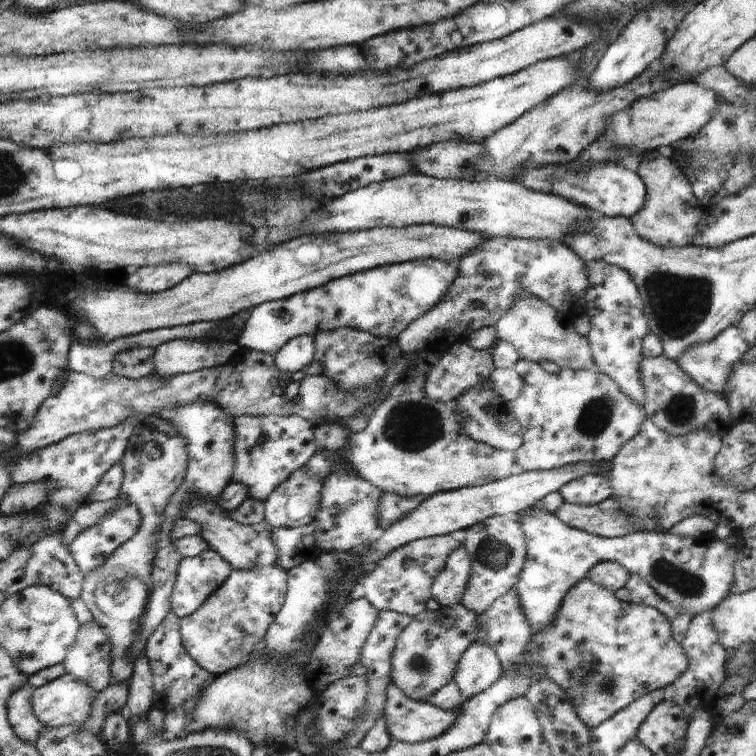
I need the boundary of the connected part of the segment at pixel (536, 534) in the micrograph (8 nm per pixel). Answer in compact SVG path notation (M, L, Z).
M532 510L528 514L521 514L517 519L524 530L527 554L514 590L517 590L518 602L522 606L522 612L525 612L524 616L532 632L538 632L540 628L548 626L554 620L560 608L560 602L564 600L568 590L576 586L580 580L586 579L588 572L600 562L616 562L630 575L644 578L646 584L661 598L670 602L672 607L688 612L690 616L698 616L704 614L706 610L718 607L720 602L729 596L732 582L734 582L733 569L738 556L737 547L728 546L728 542L719 540L713 533L691 538L677 536L670 532L640 531L630 532L620 538L608 538L567 526L550 512Z

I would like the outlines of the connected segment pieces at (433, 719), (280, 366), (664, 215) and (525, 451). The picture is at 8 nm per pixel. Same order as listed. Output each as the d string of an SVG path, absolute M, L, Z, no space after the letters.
M390 682L386 688L386 704L384 704L384 717L388 732L393 740L406 743L427 742L442 736L448 728L454 726L458 712L462 712L462 705L456 710L441 710L427 701L416 701L408 698L402 690Z
M308 335L298 336L286 342L286 345L274 354L275 366L282 378L295 378L301 370L314 361L314 337Z
M654 150L643 154L636 173L642 178L647 190L644 207L629 219L636 234L660 248L682 248L692 245L703 209L698 206L698 200L686 176L679 169L678 162L673 158L661 156Z
M519 359L513 369L524 378L526 384L524 392L518 398L514 398L508 406L523 432L523 444L515 452L523 471L556 470L580 462L611 462L618 450L638 434L640 424L647 418L642 406L626 398L612 378L596 369L564 368L556 374L549 374L539 364L524 359Z

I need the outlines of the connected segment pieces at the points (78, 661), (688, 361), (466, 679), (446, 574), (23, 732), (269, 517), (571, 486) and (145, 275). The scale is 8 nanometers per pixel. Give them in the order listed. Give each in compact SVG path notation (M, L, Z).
M92 618L88 624L79 624L79 635L62 666L80 678L90 690L102 693L112 684L112 646L104 630Z
M733 325L732 327L722 330L722 332L720 332L714 340L710 340L710 342L700 342L700 344L690 346L690 348L676 360L676 364L680 366L700 388L704 388L706 392L723 395L733 366L743 358L749 349L750 347L746 344L746 340L744 340L742 330L736 325Z
M476 640L462 654L456 666L453 682L465 700L487 690L502 674L496 652L487 640Z
M463 545L454 550L432 582L431 598L441 607L461 604L471 574L471 561Z
M28 683L18 688L16 692L12 692L11 698L7 701L7 718L16 736L24 742L32 742L36 745L44 725L35 716L32 693L33 688Z
M306 466L290 474L264 503L264 521L272 528L308 525L320 510L322 484Z
M586 474L564 484L559 491L566 503L598 505L612 495L608 474Z
M186 264L144 266L130 271L123 285L144 294L154 294L172 289L190 277L192 272L192 268Z

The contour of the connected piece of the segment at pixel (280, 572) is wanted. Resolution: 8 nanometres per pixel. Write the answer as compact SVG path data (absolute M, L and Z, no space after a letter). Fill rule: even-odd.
M280 564L233 569L228 579L212 592L196 612L181 619L184 651L212 676L219 676L247 662L283 606L287 571Z

